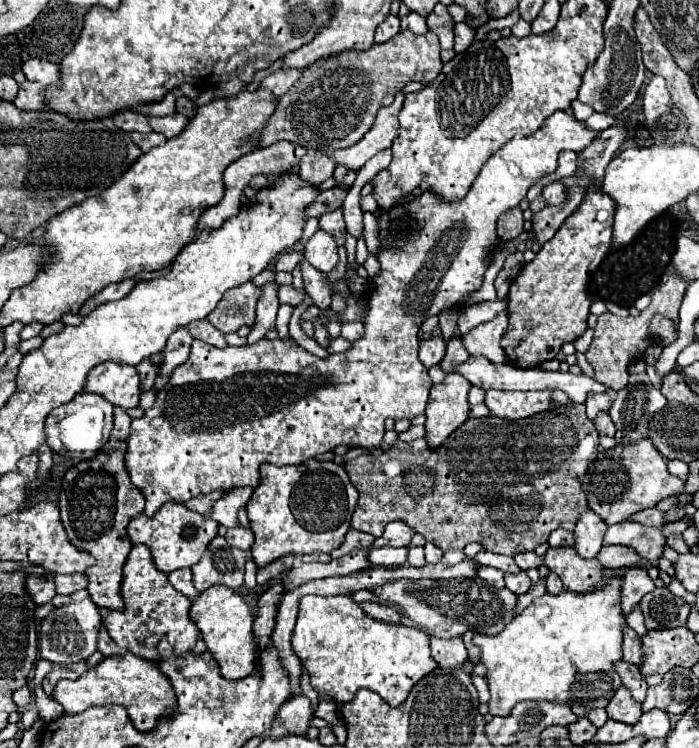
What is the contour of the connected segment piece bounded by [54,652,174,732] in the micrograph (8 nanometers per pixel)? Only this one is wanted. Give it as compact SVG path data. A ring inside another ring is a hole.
M132 652L124 656L108 656L94 668L86 670L78 680L60 680L54 688L54 700L62 704L64 712L80 714L92 706L106 704L122 704L128 710L130 720L142 732L148 732L156 726L156 718L162 712L170 712L174 708L174 692L168 678L158 670L158 666Z

